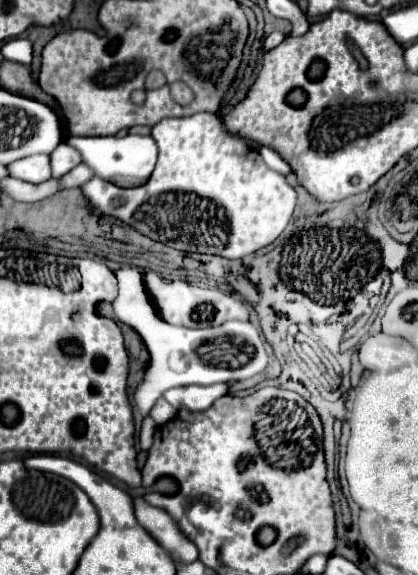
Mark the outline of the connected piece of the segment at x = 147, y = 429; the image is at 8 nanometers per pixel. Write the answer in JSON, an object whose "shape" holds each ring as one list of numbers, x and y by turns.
{"shape":[[146,416,139,431,139,446,142,451,147,451,152,446,155,429,154,420,150,416]]}

